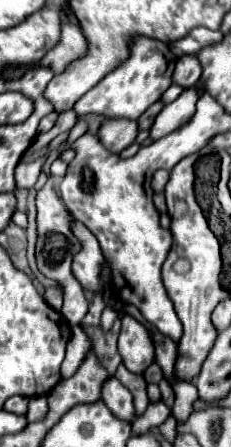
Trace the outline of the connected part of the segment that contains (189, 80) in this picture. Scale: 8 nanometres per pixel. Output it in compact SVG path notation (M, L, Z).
M183 55L177 59L177 67L173 73L173 83L183 85L183 87L193 87L201 77L201 65L197 55Z

